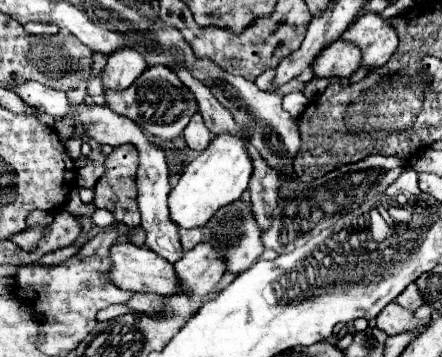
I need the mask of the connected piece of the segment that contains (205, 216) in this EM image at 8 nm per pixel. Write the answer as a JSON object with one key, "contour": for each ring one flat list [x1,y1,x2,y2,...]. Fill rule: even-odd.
{"contour":[[238,126,242,136,236,132,220,132,180,174,178,184,170,190,168,206,172,220,182,228,196,228,206,224,220,206,238,200,248,188,252,176,252,158,248,154,248,130]]}

